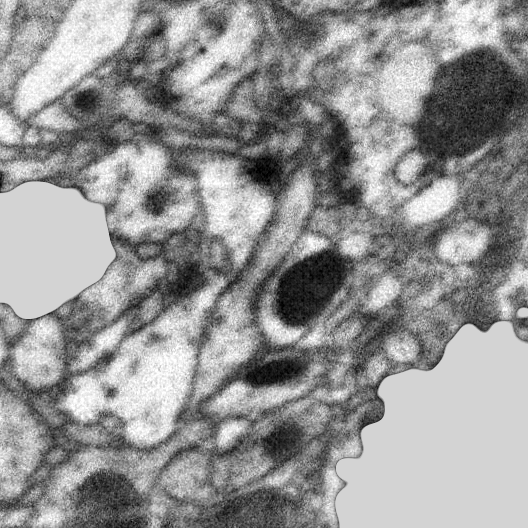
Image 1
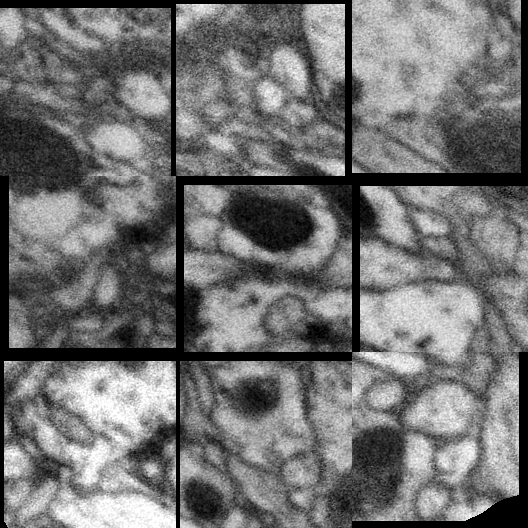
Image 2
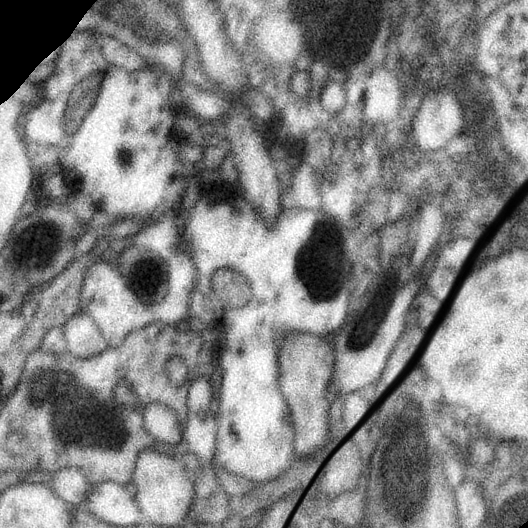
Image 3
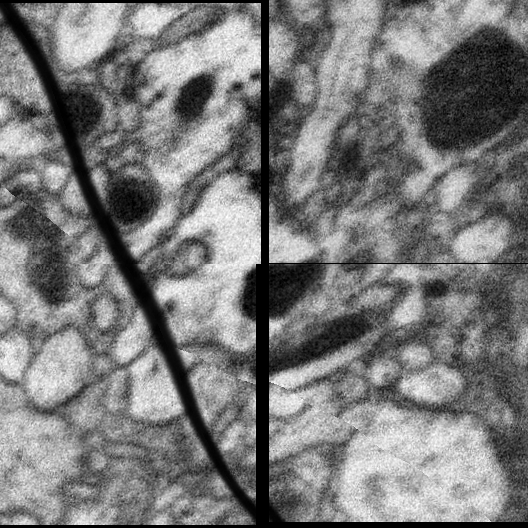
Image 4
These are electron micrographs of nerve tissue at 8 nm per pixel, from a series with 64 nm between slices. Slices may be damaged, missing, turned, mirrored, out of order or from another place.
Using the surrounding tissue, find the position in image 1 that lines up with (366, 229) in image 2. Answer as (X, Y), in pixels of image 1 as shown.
(261, 369)

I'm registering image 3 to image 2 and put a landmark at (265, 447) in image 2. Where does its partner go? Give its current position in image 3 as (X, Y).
(97, 296)

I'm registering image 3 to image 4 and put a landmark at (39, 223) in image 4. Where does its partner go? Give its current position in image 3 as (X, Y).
(48, 385)

